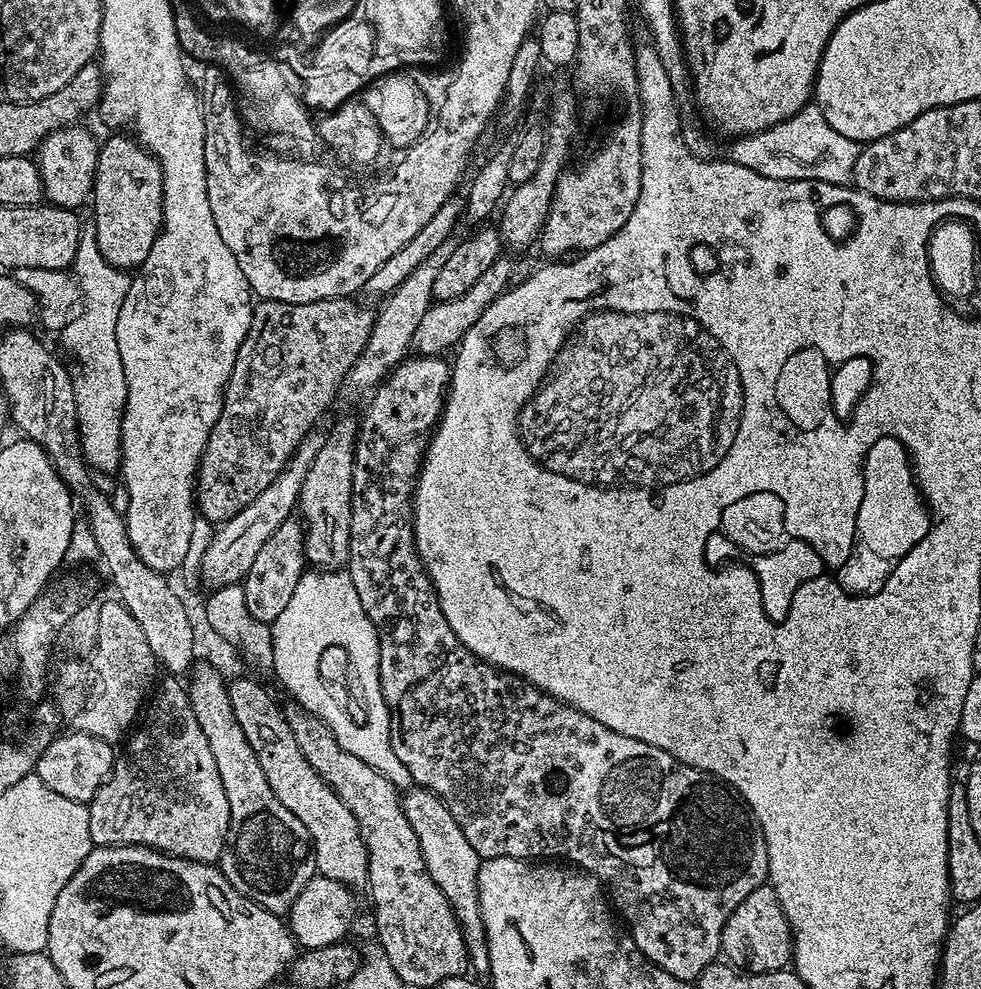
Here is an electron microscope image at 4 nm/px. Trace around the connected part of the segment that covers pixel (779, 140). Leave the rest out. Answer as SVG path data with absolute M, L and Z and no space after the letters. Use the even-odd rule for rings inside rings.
M810 102L798 114L778 122L773 128L761 132L753 132L750 136L738 136L731 141L726 152L727 159L734 161L738 166L746 166L746 170L754 170L754 174L762 174L766 178L779 180L813 180L814 182L830 182L831 184L852 184L854 162L858 162L861 145L855 140L838 134L830 122L822 115L822 110L815 102Z

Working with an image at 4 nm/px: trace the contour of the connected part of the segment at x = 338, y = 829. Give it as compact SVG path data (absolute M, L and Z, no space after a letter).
M240 676L229 683L228 693L234 710L234 718L238 718L238 726L242 726L242 734L246 734L246 742L250 742L250 750L258 754L258 763L266 774L266 782L270 782L270 790L278 794L278 802L306 826L312 839L312 853L316 856L317 873L326 878L334 878L334 882L342 882L353 890L362 889L368 883L368 851L362 840L360 827L354 814L344 805L342 798L321 778L306 762L306 754L298 750L298 742L294 742L294 734L286 722L281 705L256 680L248 676Z

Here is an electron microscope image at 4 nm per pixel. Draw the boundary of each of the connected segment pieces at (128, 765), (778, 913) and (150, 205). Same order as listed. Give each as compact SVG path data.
M172 674L164 676L134 731L123 741L112 773L87 803L90 838L102 848L141 844L184 860L216 864L230 826L230 802L226 802L214 754L193 716L183 681Z
M771 884L758 885L746 894L746 898L742 898L742 902L738 902L738 906L734 906L734 914L726 918L726 926L722 930L720 950L727 963L745 973L782 972L791 965L792 928Z
M112 134L108 141L99 145L100 153L96 163L96 181L92 183L92 220L90 227L96 231L98 250L110 266L125 270L139 269L146 262L164 222L164 179L160 164L148 153L139 140L128 134Z

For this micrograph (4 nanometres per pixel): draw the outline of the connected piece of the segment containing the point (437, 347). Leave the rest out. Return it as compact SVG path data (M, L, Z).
M501 258L492 263L490 270L486 270L486 274L482 274L482 278L478 278L478 282L474 282L474 286L466 290L466 294L458 298L435 301L426 310L426 314L422 314L422 322L418 322L418 330L414 330L411 351L421 356L440 356L447 348L455 349L466 334L466 330L470 330L470 326L474 326L474 322L482 318L486 306L495 302L497 296L501 296L513 283L511 280L512 264L507 258Z

